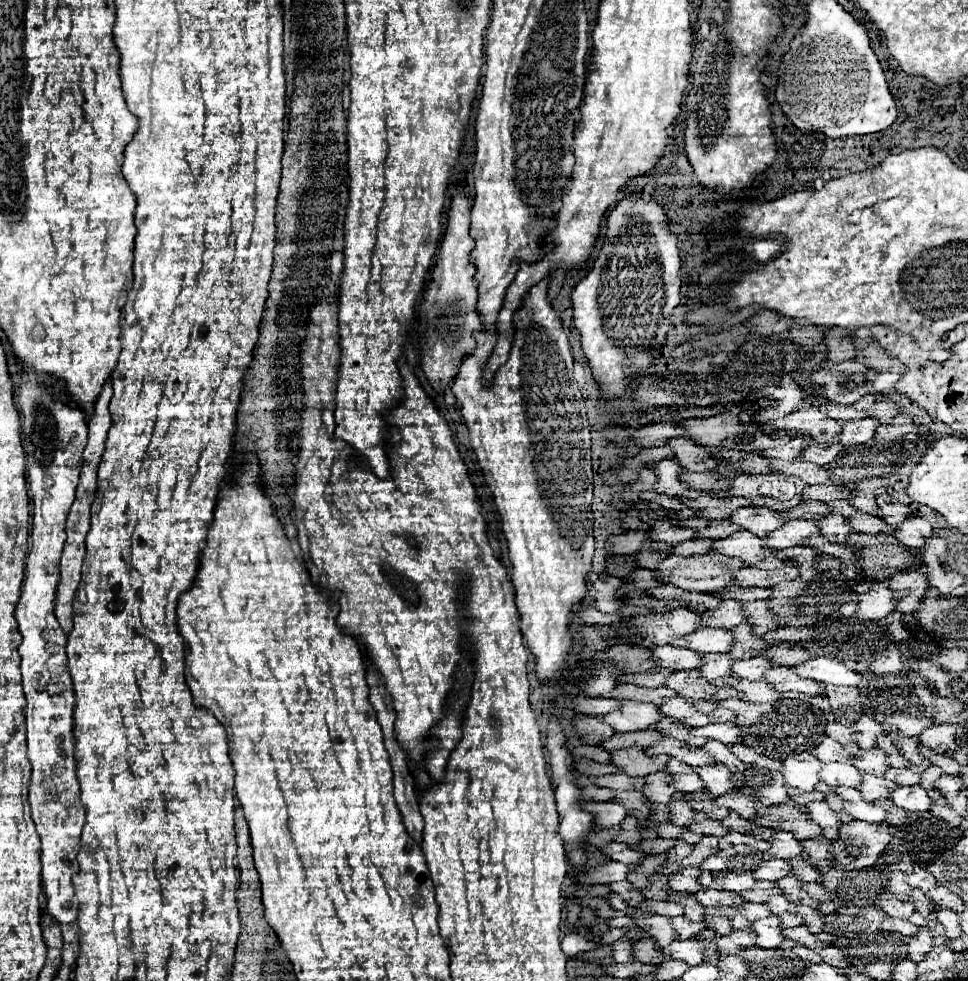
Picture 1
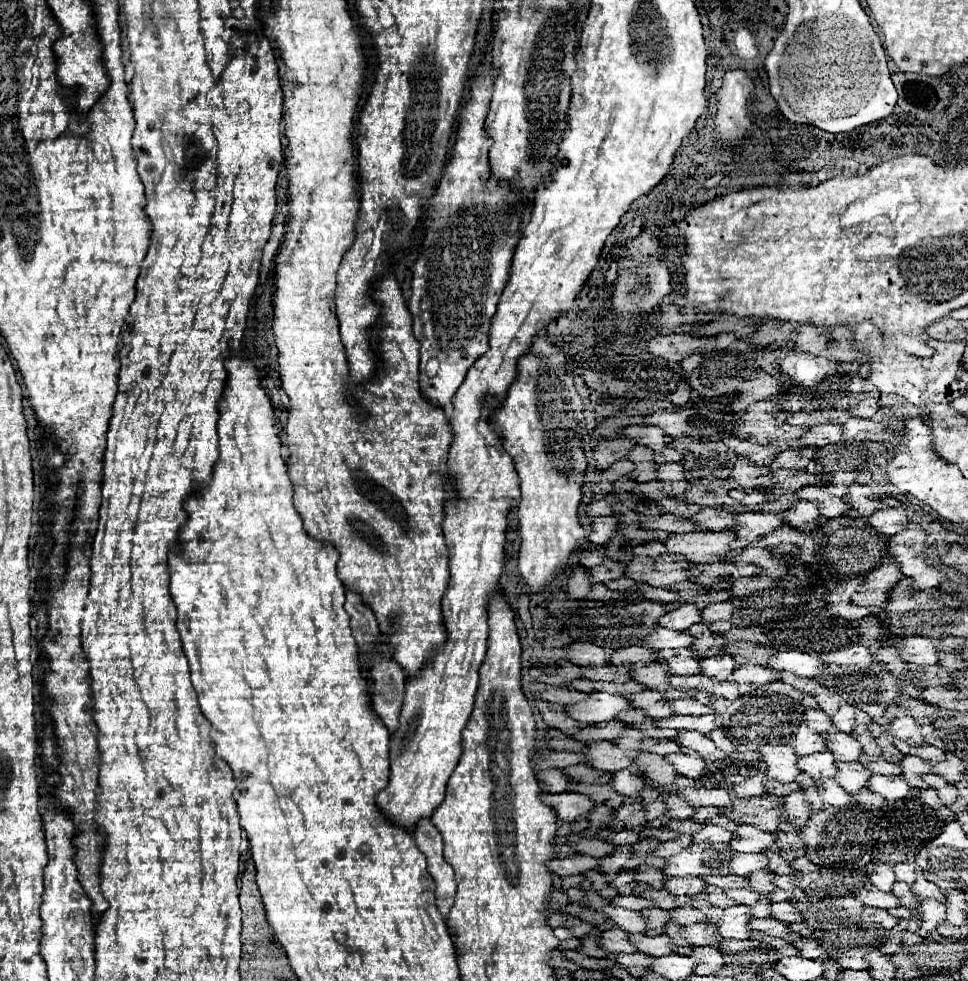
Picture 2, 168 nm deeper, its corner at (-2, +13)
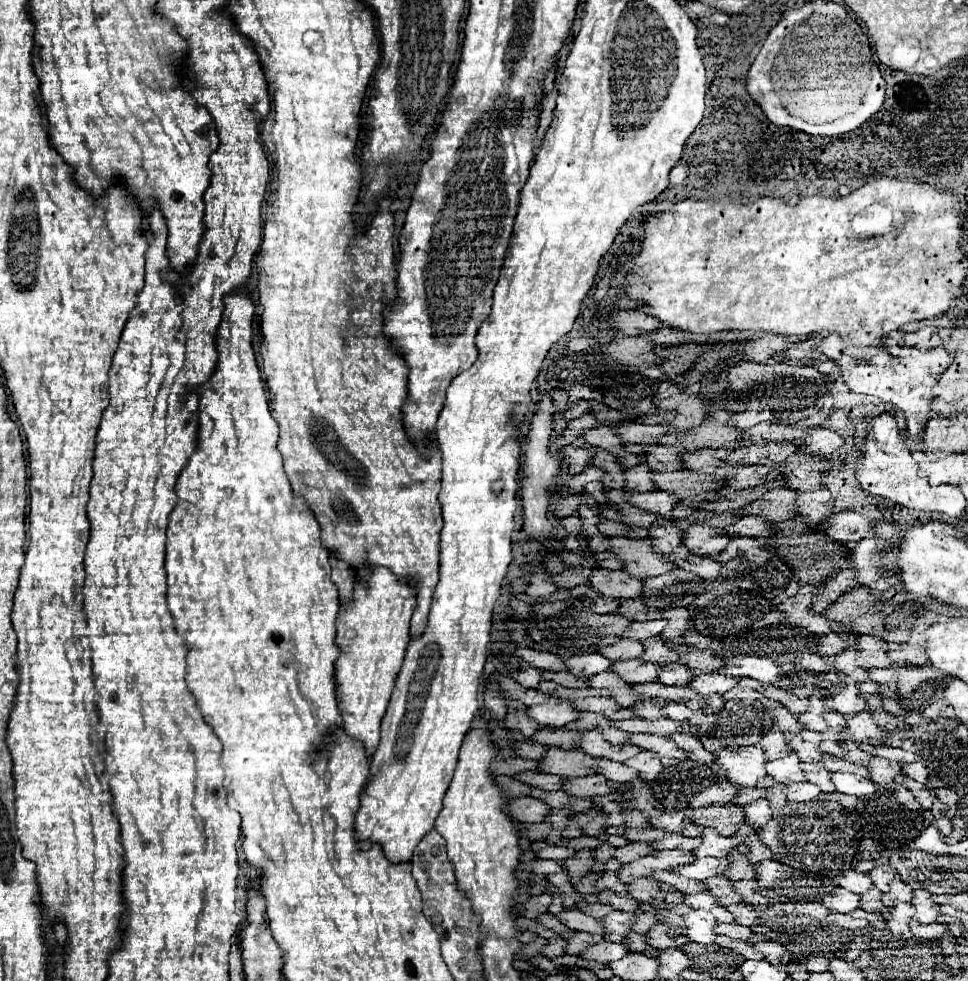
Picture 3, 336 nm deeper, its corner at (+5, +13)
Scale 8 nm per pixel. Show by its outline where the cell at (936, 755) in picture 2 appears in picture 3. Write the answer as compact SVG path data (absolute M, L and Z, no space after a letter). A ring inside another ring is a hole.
M888 746L874 747L870 752L873 756L880 756L892 762L900 762L900 764L911 763L917 760L918 756L913 752L906 752L902 748L893 748Z

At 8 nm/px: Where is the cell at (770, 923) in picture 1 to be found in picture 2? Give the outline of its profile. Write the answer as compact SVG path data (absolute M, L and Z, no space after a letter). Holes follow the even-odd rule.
M731 906L723 910L723 916L717 920L717 930L723 938L749 938L749 908L747 906Z

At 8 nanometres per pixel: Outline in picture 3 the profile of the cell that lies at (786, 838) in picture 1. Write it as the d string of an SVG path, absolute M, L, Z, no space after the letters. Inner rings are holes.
M706 828L702 832L702 846L694 850L696 856L716 856L716 858L724 858L728 856L734 848L738 848L742 842L734 836L722 836L718 830L714 828Z

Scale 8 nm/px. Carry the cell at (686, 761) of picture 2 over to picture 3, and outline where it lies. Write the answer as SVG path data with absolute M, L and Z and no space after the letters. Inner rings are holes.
M640 752L638 756L630 758L626 764L636 768L644 780L656 780L658 774L664 772L662 760L656 754L652 754L652 752Z

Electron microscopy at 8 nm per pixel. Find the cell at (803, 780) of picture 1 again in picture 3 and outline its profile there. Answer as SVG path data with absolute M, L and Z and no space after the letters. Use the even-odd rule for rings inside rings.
M738 746L736 750L732 748L722 748L722 750L716 750L716 760L718 764L726 770L726 776L728 780L740 784L740 786L756 786L760 778L764 778L768 772L766 772L766 752L758 746Z

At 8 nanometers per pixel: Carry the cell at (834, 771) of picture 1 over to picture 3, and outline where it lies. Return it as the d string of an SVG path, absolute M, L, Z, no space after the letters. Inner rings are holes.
M788 754L788 756L780 758L780 760L768 762L766 770L776 782L794 784L794 782L804 782L806 780L806 774L804 774L804 770L800 766L802 766L802 760L796 754Z

